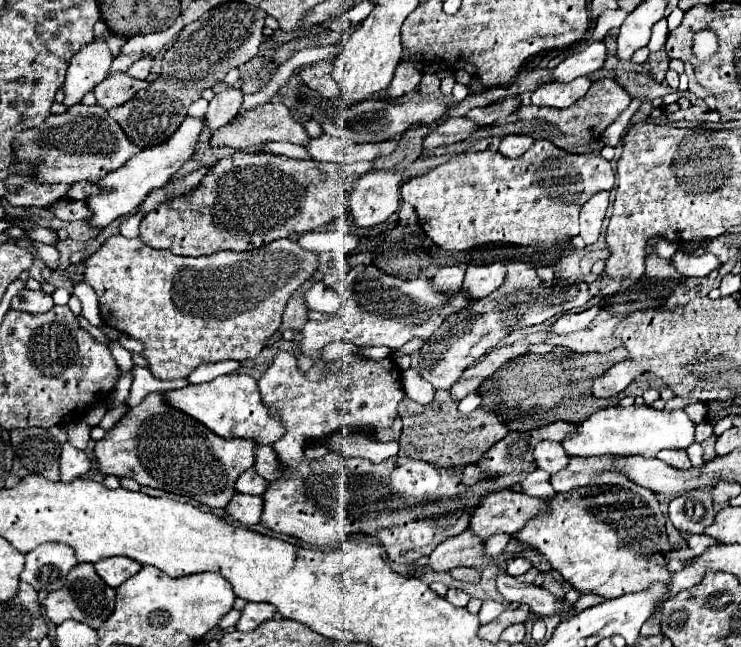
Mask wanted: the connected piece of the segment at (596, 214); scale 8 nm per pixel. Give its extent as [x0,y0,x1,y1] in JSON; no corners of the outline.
[580,193,608,245]

